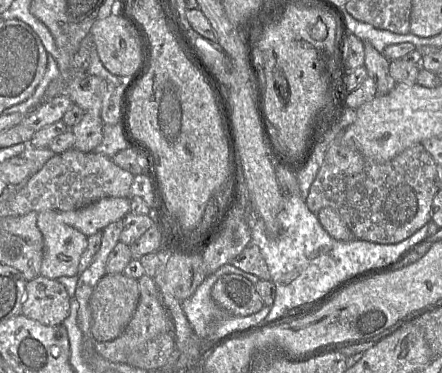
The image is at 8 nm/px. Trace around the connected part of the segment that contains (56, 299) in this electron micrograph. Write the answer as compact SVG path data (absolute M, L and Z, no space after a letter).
M37 276L27 281L21 313L46 326L61 325L69 315L70 296L56 279Z

